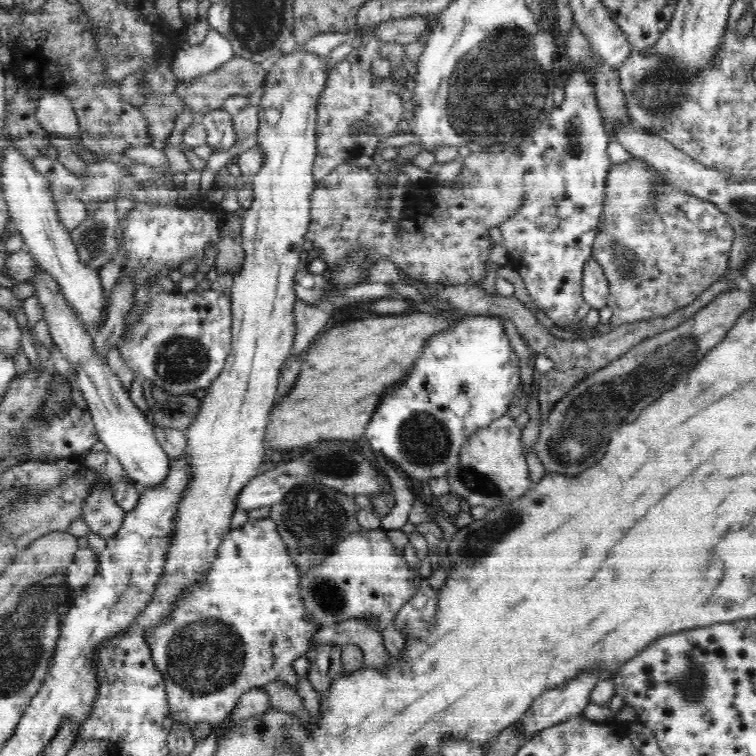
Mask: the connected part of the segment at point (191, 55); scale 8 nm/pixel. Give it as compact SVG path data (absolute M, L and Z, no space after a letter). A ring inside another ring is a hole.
M210 28L198 46L184 42L172 61L172 72L179 82L190 82L202 74L214 72L234 57L234 49L226 36Z

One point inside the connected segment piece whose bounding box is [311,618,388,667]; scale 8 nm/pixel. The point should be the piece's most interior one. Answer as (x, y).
(367, 635)

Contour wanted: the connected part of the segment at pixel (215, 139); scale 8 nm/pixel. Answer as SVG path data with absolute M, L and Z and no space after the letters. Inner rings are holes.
M224 108L216 109L201 116L200 122L207 132L207 144L218 150L230 150L236 144L236 131L232 125L232 115Z

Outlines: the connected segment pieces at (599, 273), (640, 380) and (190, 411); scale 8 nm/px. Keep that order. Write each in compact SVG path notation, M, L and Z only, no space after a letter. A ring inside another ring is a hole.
M591 258L584 265L582 282L584 300L591 308L600 309L607 306L609 284L600 263L596 259Z
M734 288L720 294L682 324L645 338L622 357L575 384L545 418L538 432L538 442L534 444L546 472L579 475L594 466L604 456L614 429L637 420L644 408L662 392L675 388L677 382L683 380L707 352L724 340L740 314L753 306L753 292Z
M144 384L144 399L150 413L154 415L154 425L168 429L190 427L201 408L201 400L194 394L170 395L154 384Z

